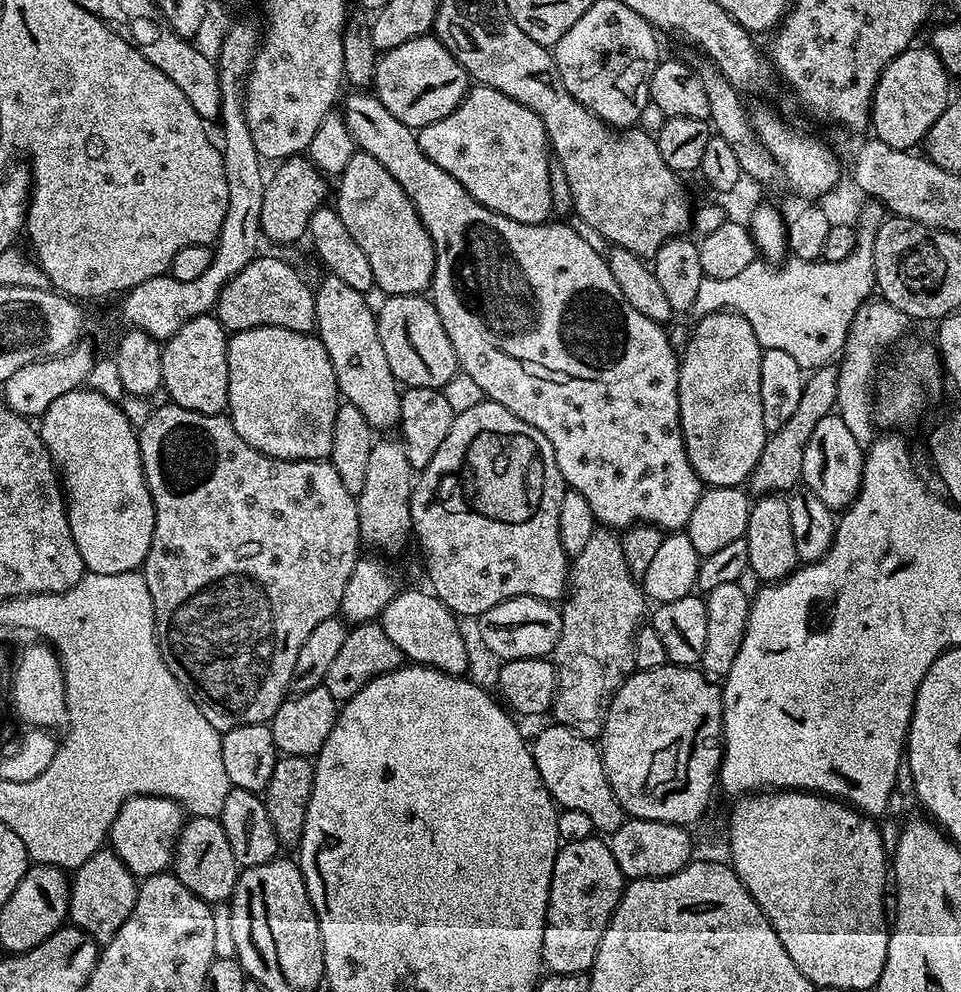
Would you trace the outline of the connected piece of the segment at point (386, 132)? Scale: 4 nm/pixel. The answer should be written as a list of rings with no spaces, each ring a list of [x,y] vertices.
[[[352,90],[348,96],[345,95],[342,100],[342,115],[346,126],[352,135],[355,147],[359,151],[370,154],[374,158],[378,158],[380,165],[386,170],[390,170],[390,174],[394,174],[394,182],[398,182],[398,186],[402,186],[402,190],[406,190],[406,194],[410,198],[410,202],[414,206],[414,210],[418,214],[418,218],[422,222],[422,226],[427,230],[430,236],[430,242],[434,246],[434,272],[432,274],[432,287],[430,289],[430,299],[432,304],[438,310],[438,318],[442,318],[442,326],[446,326],[446,334],[450,338],[450,346],[454,346],[454,354],[456,355],[457,365],[468,375],[474,378],[474,382],[478,382],[478,386],[483,390],[485,397],[494,402],[498,402],[502,406],[506,406],[506,410],[510,410],[510,414],[514,414],[518,418],[522,418],[522,422],[530,422],[530,426],[534,426],[534,430],[542,430],[542,434],[546,434],[546,438],[550,442],[550,446],[554,449],[554,458],[558,462],[558,470],[562,474],[565,485],[571,491],[582,494],[582,498],[586,498],[586,502],[590,502],[590,510],[596,515],[597,521],[601,525],[607,526],[612,530],[625,530],[633,524],[652,524],[654,527],[667,530],[669,533],[679,533],[681,530],[687,529],[690,522],[690,514],[694,510],[694,506],[698,502],[702,491],[702,481],[698,478],[698,474],[690,466],[690,458],[686,454],[686,446],[682,438],[682,430],[680,429],[680,411],[678,410],[678,374],[680,373],[680,356],[672,349],[672,344],[668,341],[665,325],[655,324],[650,318],[646,318],[646,314],[638,314],[638,310],[634,310],[634,306],[630,306],[630,302],[626,302],[626,298],[622,295],[622,290],[618,290],[618,282],[614,282],[614,274],[610,274],[610,266],[607,259],[598,250],[594,250],[594,246],[590,246],[577,232],[572,229],[571,223],[556,222],[560,224],[552,224],[553,222],[545,222],[542,224],[523,224],[522,222],[514,222],[510,218],[506,218],[502,214],[498,214],[494,210],[490,210],[486,206],[482,206],[475,198],[470,195],[462,186],[462,182],[458,182],[458,178],[454,178],[450,174],[446,174],[446,170],[442,170],[438,166],[434,166],[434,162],[430,162],[430,158],[426,158],[426,154],[420,149],[420,141],[417,133],[402,122],[398,122],[398,118],[394,118],[394,114],[390,114],[390,110],[386,110],[386,106],[382,106],[375,94],[368,90]]]

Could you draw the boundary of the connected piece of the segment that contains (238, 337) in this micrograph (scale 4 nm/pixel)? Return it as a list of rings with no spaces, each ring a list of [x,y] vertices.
[[[262,326],[241,332],[233,332],[228,338],[228,406],[227,415],[230,417],[234,430],[242,434],[242,438],[254,450],[267,456],[283,460],[327,460],[332,454],[332,439],[334,438],[334,418],[338,407],[338,389],[334,378],[334,366],[330,366],[330,354],[326,354],[326,346],[322,346],[320,337],[306,332],[295,332],[278,326]]]

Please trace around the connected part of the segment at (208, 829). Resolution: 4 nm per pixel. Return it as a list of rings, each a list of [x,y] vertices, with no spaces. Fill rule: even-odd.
[[[192,816],[185,819],[180,837],[176,839],[174,875],[180,879],[182,886],[186,886],[186,890],[213,906],[231,901],[241,871],[234,858],[234,850],[230,850],[226,830],[222,830],[217,817]]]

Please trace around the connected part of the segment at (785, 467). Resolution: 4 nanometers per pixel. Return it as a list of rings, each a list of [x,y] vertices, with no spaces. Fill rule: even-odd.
[[[835,363],[823,364],[821,368],[811,369],[807,373],[798,410],[795,411],[782,428],[771,433],[762,446],[762,454],[754,466],[750,477],[751,491],[757,497],[769,494],[788,494],[801,483],[802,454],[806,442],[810,442],[810,434],[814,434],[814,426],[823,416],[833,415],[836,406],[836,383],[839,370]],[[796,484],[796,485],[795,485]]]

